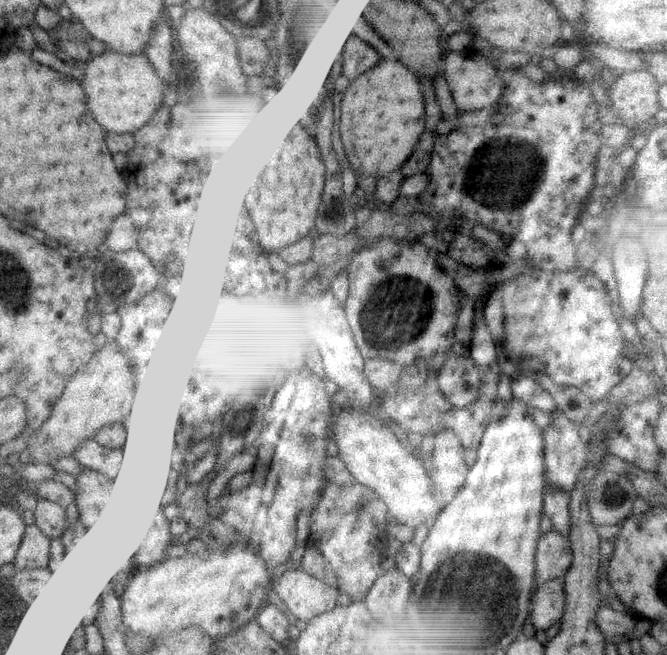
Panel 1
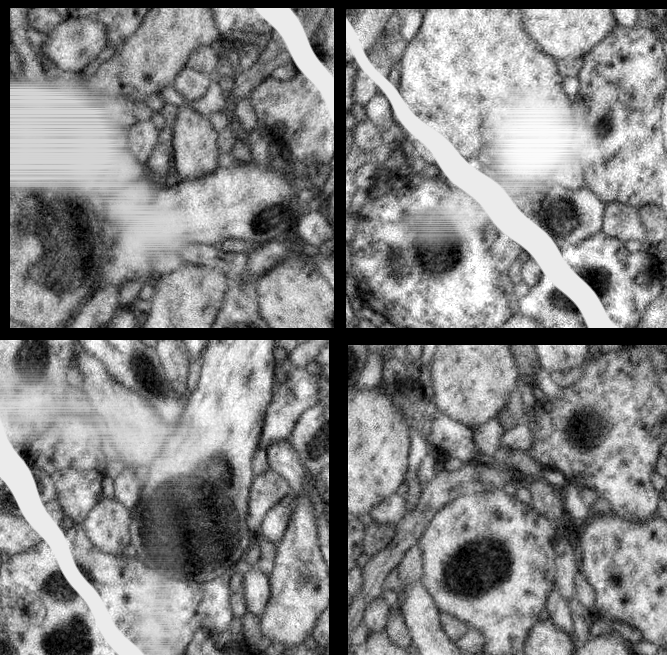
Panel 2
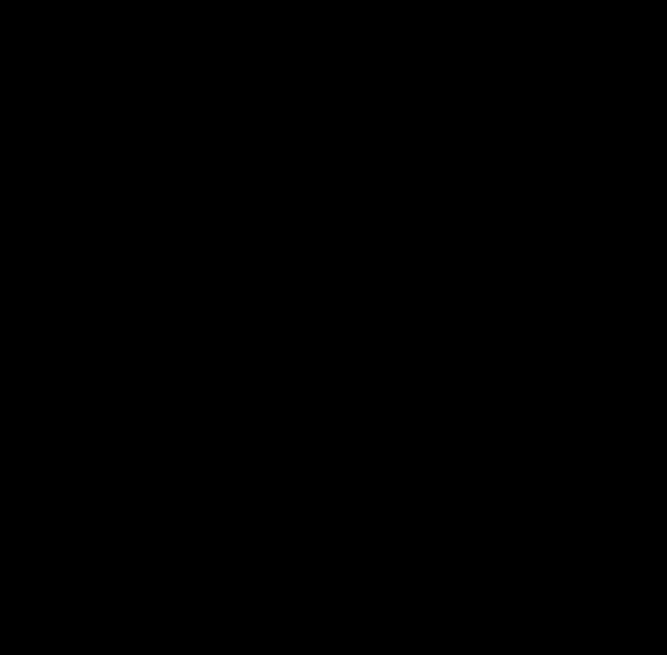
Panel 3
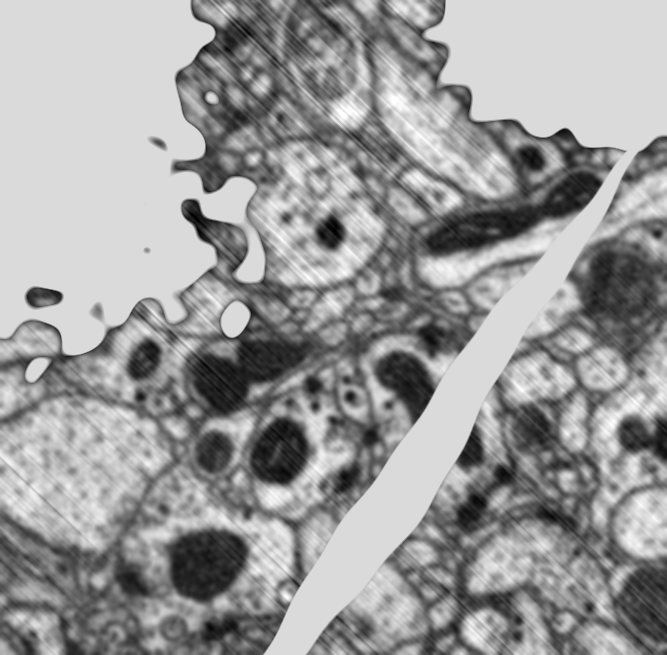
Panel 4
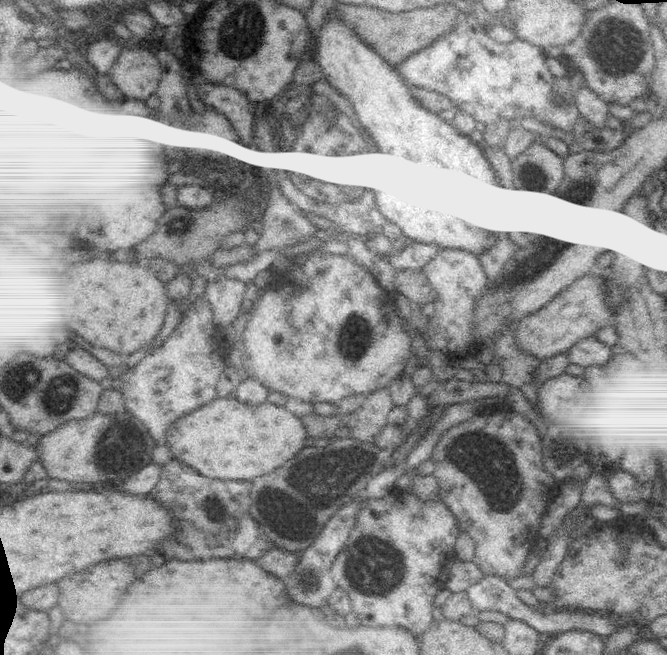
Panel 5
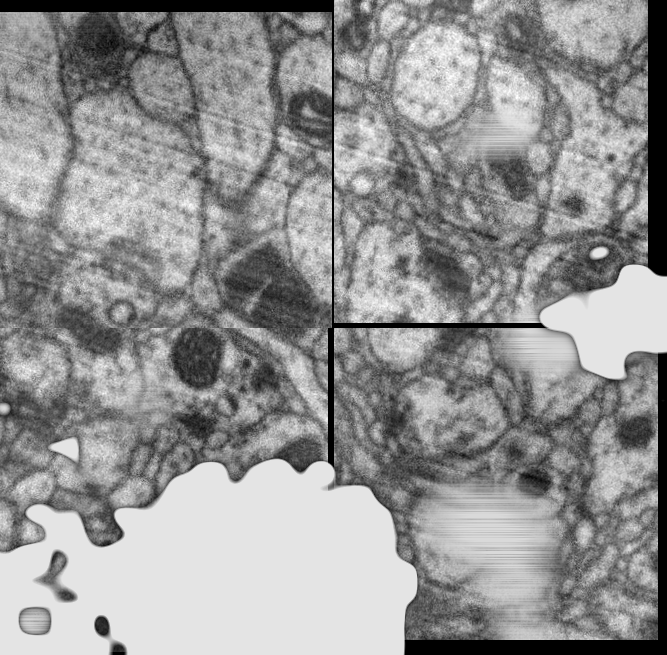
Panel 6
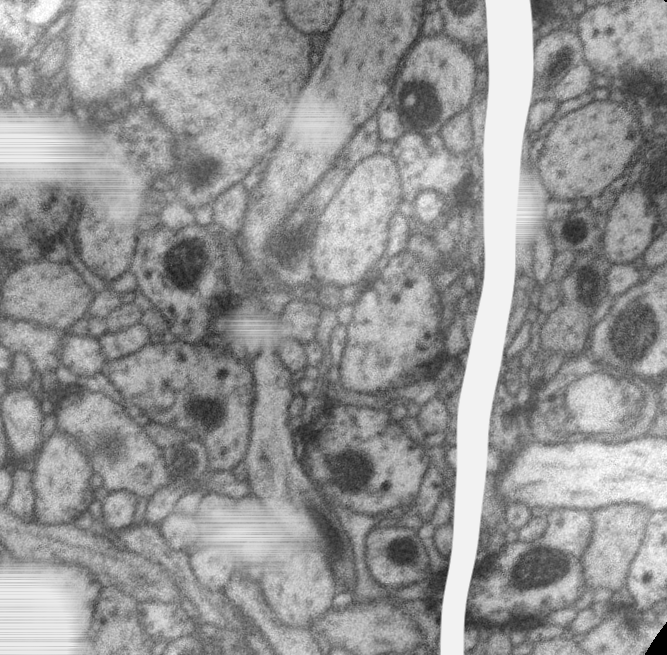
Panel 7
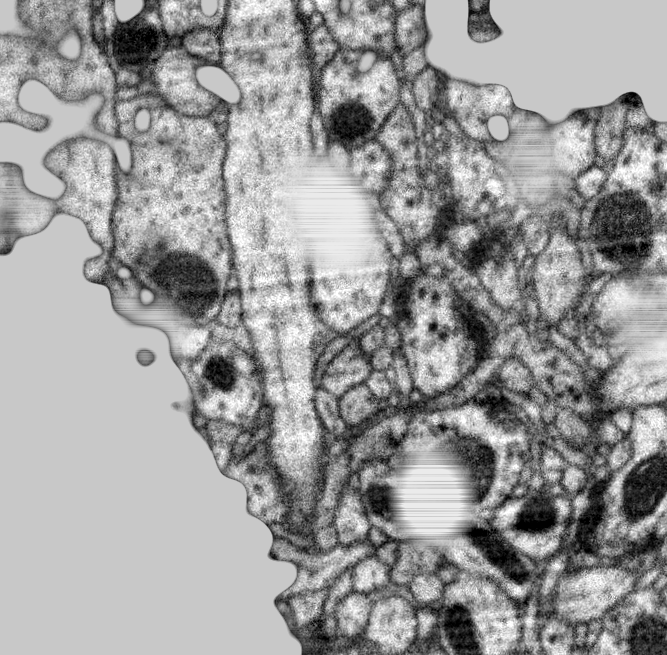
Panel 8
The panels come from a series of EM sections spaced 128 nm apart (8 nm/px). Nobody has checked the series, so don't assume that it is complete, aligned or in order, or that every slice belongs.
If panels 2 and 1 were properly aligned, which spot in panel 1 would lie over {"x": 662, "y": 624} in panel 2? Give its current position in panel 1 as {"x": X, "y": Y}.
{"x": 575, "y": 364}

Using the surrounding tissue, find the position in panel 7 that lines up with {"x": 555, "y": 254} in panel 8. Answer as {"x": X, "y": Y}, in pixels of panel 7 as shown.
{"x": 560, "y": 323}

